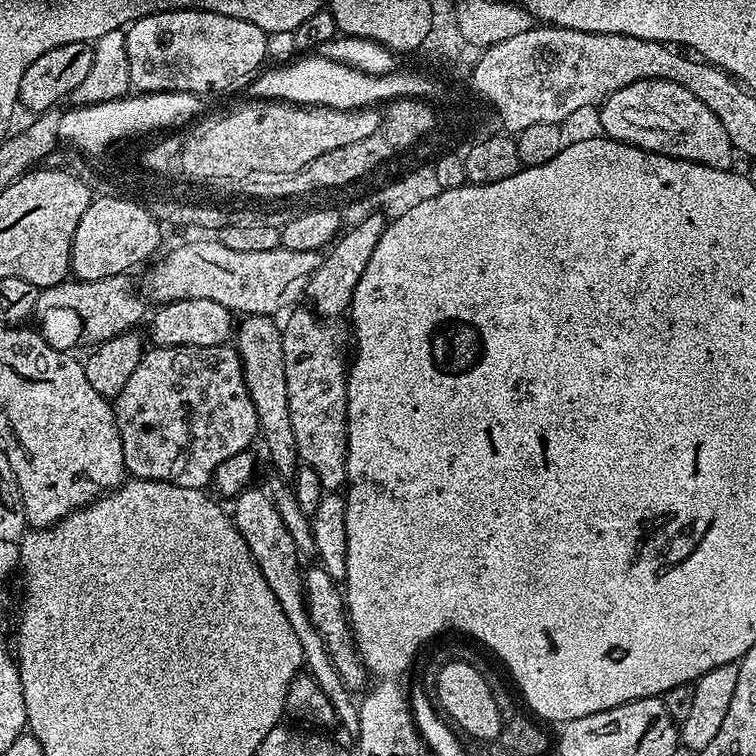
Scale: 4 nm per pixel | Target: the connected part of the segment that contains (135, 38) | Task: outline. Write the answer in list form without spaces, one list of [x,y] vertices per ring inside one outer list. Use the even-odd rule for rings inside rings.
[[[199,8],[143,16],[133,20],[124,32],[132,88],[137,93],[224,92],[239,80],[255,77],[265,67],[269,59],[268,35],[254,26],[254,22],[202,12]]]

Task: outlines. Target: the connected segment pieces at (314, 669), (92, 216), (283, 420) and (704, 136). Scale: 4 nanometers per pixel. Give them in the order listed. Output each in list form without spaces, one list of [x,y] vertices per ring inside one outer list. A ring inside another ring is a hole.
[[[249,486],[242,493],[236,496],[233,508],[230,508],[232,520],[236,523],[236,529],[246,538],[250,546],[250,554],[254,562],[262,570],[262,578],[266,578],[266,586],[274,590],[274,598],[282,606],[282,611],[290,621],[290,626],[294,626],[294,634],[298,634],[298,642],[302,646],[304,663],[307,671],[316,679],[318,686],[322,686],[322,694],[330,698],[330,702],[336,711],[336,718],[339,727],[345,728],[351,734],[360,731],[360,709],[357,701],[352,701],[353,693],[342,682],[338,670],[334,670],[334,662],[330,662],[330,654],[314,628],[308,613],[308,601],[304,599],[304,572],[300,563],[302,557],[294,544],[293,538],[287,529],[278,510],[274,508],[274,502],[268,496],[263,487]]]
[[[97,195],[88,205],[86,214],[82,214],[74,234],[71,275],[77,280],[101,280],[131,273],[135,264],[151,261],[157,255],[160,229],[161,222],[135,199]]]
[[[244,316],[234,328],[234,347],[240,355],[246,390],[260,423],[259,435],[277,473],[284,478],[295,477],[301,463],[294,442],[294,426],[290,423],[290,402],[286,394],[286,358],[282,354],[282,328],[271,316]]]
[[[639,80],[630,86],[622,86],[622,90],[607,96],[604,103],[599,105],[598,112],[600,112],[599,131],[609,136],[611,140],[621,140],[623,144],[633,144],[634,147],[644,148],[647,152],[698,162],[702,166],[726,169],[733,167],[734,149],[726,130],[722,130],[722,122],[718,122],[718,118],[710,114],[710,106],[694,98],[694,94],[686,90],[686,86],[678,86],[669,80]]]

